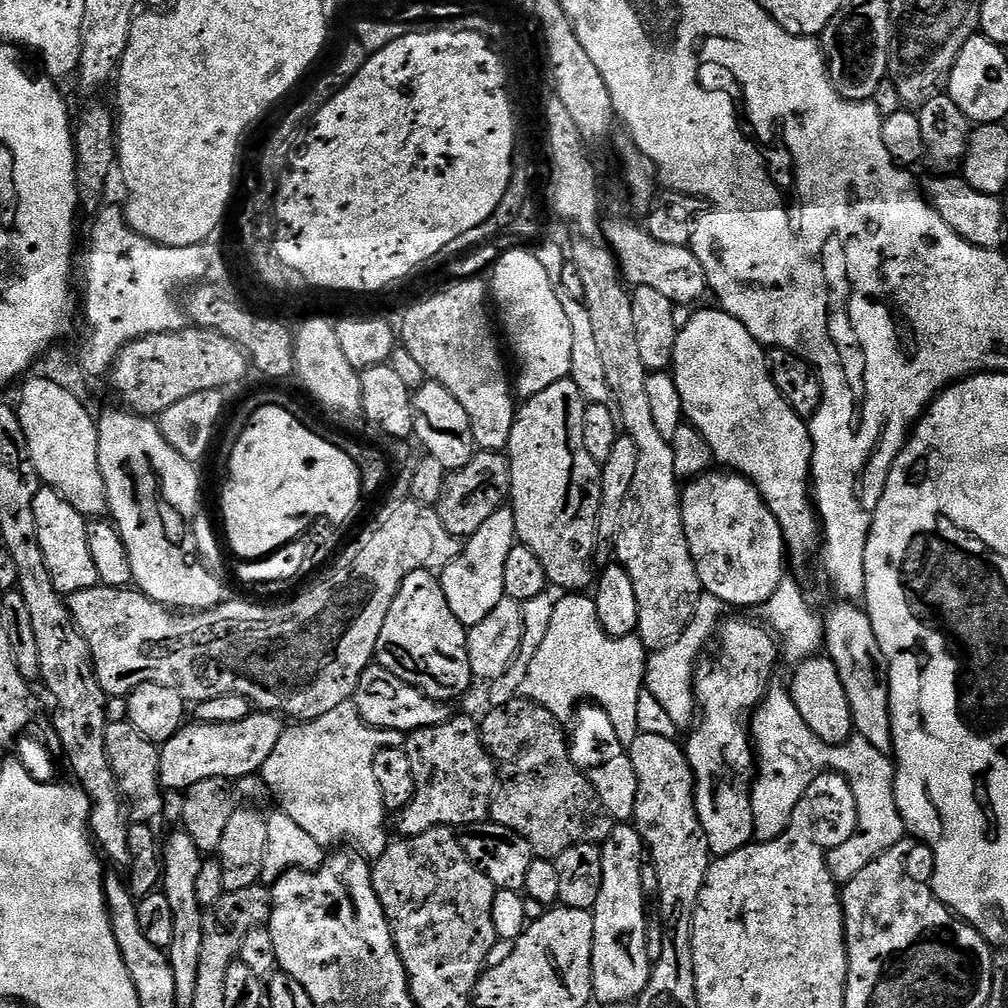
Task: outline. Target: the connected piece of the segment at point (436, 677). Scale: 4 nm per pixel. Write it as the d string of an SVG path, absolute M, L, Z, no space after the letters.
M423 568L406 574L398 594L394 594L394 602L390 602L390 614L386 614L386 622L382 622L382 634L378 634L374 660L390 670L390 674L402 678L402 682L410 682L437 702L453 702L466 695L468 687L474 684L468 653L468 629L458 622L458 618L454 618L454 610L450 610L450 602L446 602L440 577L435 571Z

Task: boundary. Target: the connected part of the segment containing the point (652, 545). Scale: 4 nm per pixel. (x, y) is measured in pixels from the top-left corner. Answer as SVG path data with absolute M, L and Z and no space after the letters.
M580 238L575 242L577 244L570 248L570 262L578 266L578 274L582 277L582 307L590 314L590 326L594 329L594 343L602 357L602 371L606 374L608 394L623 431L632 439L634 446L638 446L638 470L634 473L630 494L626 494L626 506L622 506L614 556L624 567L626 574L630 574L630 582L634 582L634 594L638 597L638 626L635 635L640 637L645 648L655 650L674 642L682 634L682 630L686 630L690 618L694 618L694 610L702 595L698 570L694 566L694 558L686 542L686 530L682 526L682 484L674 474L671 439L658 431L658 425L650 415L650 401L646 398L646 378L650 373L646 366L642 366L638 337L634 331L632 297L621 277L620 266L607 247L595 248L593 241L588 238Z

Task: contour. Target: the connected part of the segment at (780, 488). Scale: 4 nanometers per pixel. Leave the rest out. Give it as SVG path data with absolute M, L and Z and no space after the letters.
M711 307L712 308L704 308L701 312L694 313L685 324L683 321L680 333L676 339L676 345L674 346L674 358L672 359L670 375L676 379L676 389L680 395L680 410L683 419L687 421L687 423L693 424L702 434L702 438L706 438L706 442L710 442L712 459L717 465L744 476L756 487L756 489L758 489L760 497L766 502L766 506L770 510L770 514L774 514L774 518L778 518L778 526L782 526L784 546L787 555L791 557L791 559L793 556L796 560L804 560L808 556L808 551L810 551L815 544L817 547L818 541L822 536L822 525L818 519L818 513L810 495L810 477L812 475L812 434L809 425L782 398L778 386L774 386L772 375L768 369L768 352L766 351L765 345L759 344L750 334L750 330L746 330L746 326L742 326L742 322L738 322L738 318L734 318L729 312L725 312L719 307Z

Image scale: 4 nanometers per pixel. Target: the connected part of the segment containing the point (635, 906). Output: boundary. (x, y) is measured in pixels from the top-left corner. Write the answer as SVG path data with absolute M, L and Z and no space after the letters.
M620 822L605 838L602 847L602 891L598 902L590 909L594 918L594 950L592 951L592 994L595 1003L628 1004L639 1001L650 982L653 963L647 957L647 924L642 878L646 873L646 845L631 823Z

